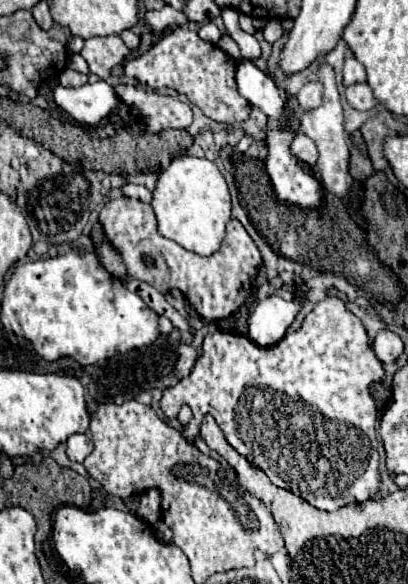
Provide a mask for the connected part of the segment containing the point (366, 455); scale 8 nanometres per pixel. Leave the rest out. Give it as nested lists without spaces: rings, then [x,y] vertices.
[[[327,297],[323,299],[303,321],[301,329],[297,331],[289,331],[279,343],[271,345],[271,347],[257,347],[253,341],[249,341],[245,335],[231,335],[231,333],[209,333],[203,341],[203,355],[197,359],[197,365],[195,369],[191,371],[189,377],[185,377],[183,381],[179,381],[175,387],[171,389],[165,389],[163,391],[163,397],[159,401],[161,405],[161,411],[167,419],[173,419],[177,417],[179,409],[183,403],[187,403],[193,411],[193,419],[181,429],[183,433],[183,439],[189,441],[189,443],[195,443],[195,437],[199,435],[199,427],[201,427],[201,421],[203,421],[203,415],[209,413],[215,417],[217,425],[221,425],[221,431],[227,439],[227,443],[239,453],[243,455],[251,465],[263,469],[263,473],[271,479],[273,485],[281,487],[281,489],[287,489],[299,497],[303,497],[309,505],[313,505],[315,509],[319,511],[335,511],[335,509],[341,509],[345,505],[353,505],[353,503],[363,503],[363,501],[369,501],[373,499],[373,495],[381,493],[381,475],[379,475],[379,441],[377,441],[377,433],[375,433],[375,423],[377,423],[377,407],[375,407],[375,397],[371,395],[369,387],[373,383],[379,383],[383,381],[385,377],[385,371],[383,371],[383,365],[381,361],[375,357],[373,353],[373,347],[369,343],[369,337],[367,337],[367,331],[361,323],[361,319],[357,315],[353,315],[349,309],[347,309],[347,301],[345,299],[339,299],[339,297]]]

